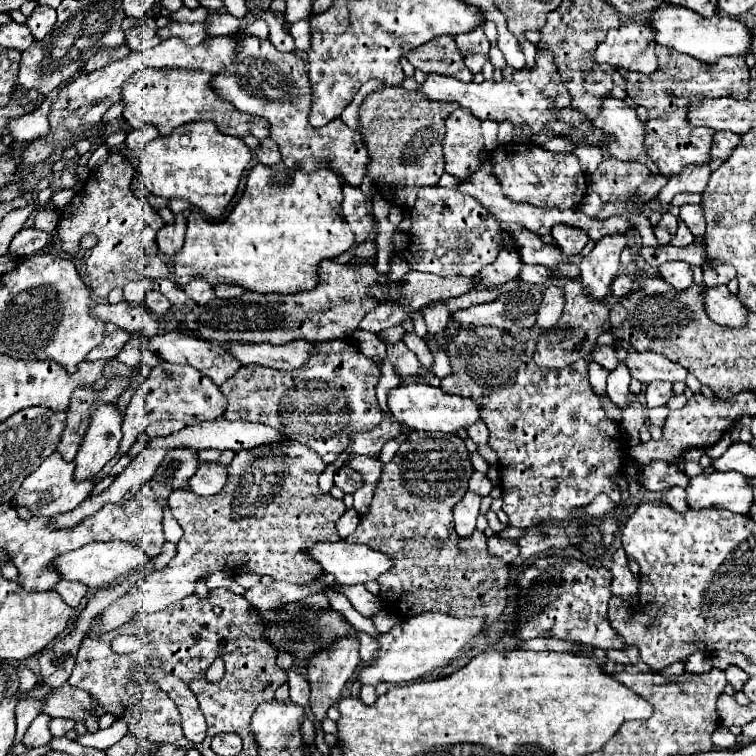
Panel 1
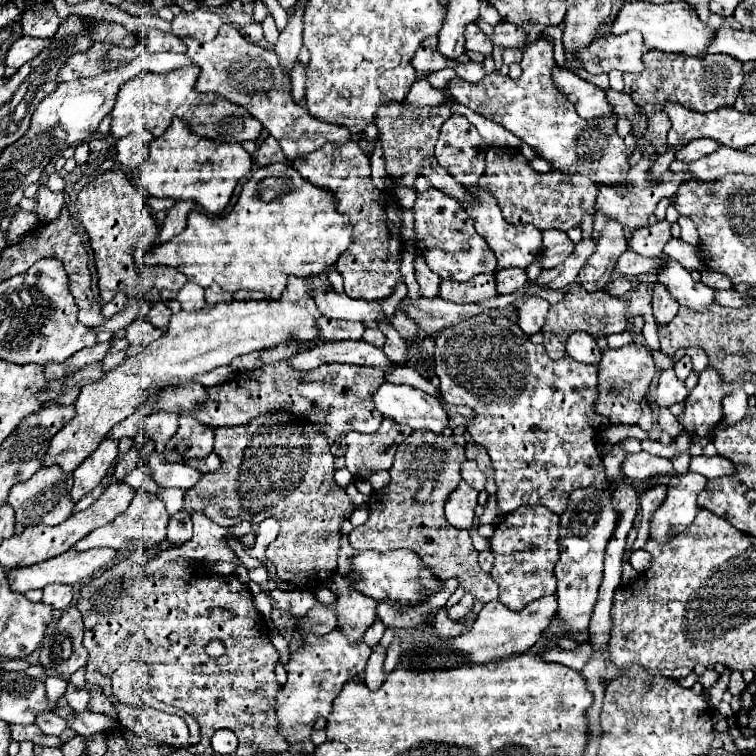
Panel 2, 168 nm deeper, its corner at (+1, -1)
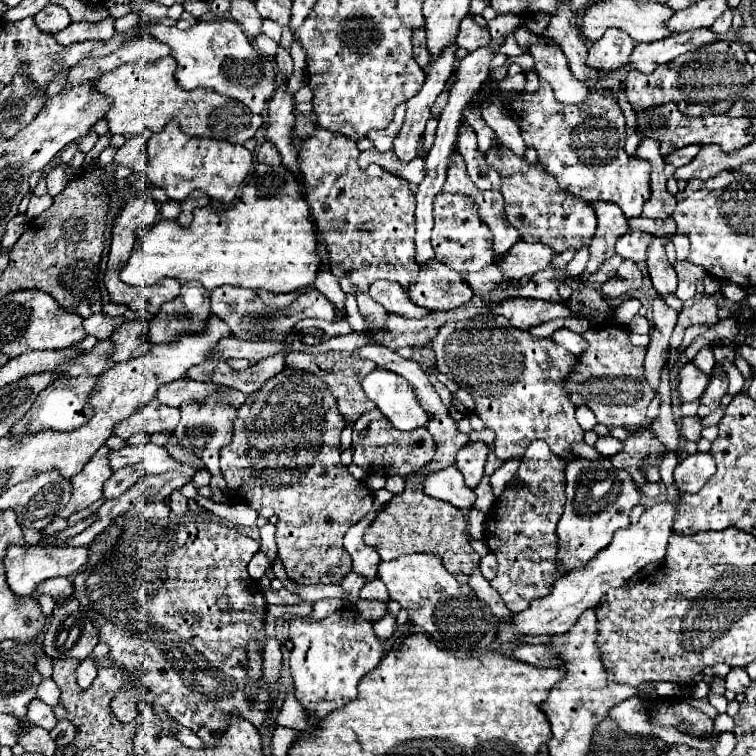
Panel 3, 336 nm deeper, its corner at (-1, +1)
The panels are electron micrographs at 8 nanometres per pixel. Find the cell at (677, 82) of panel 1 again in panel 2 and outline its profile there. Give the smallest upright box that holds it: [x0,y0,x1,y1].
[623,50,745,154]

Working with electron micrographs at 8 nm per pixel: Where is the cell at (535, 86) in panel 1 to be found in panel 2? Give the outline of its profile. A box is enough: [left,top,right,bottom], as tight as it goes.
[447,38,631,186]

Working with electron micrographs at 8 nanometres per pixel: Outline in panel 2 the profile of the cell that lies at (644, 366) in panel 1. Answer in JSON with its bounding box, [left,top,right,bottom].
[595,344,657,424]

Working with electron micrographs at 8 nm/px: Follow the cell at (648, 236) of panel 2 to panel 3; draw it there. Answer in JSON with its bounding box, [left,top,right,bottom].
[615,232,653,262]

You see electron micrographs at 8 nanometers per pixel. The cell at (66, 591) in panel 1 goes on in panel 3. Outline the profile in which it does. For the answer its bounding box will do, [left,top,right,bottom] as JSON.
[33,578,73,600]

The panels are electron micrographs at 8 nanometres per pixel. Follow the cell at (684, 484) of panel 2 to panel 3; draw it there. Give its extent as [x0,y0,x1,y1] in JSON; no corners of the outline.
[497,502,677,642]

